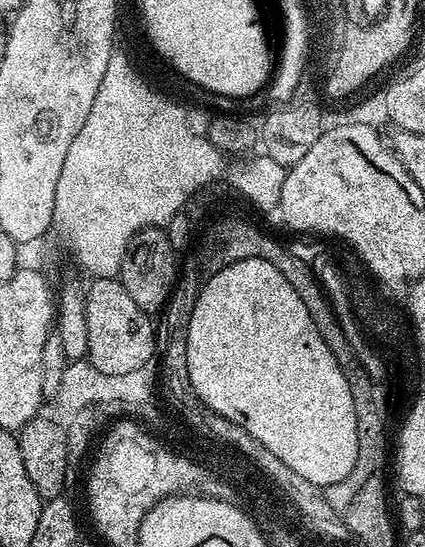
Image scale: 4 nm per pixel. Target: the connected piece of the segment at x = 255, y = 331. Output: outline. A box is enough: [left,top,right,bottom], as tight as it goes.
[186,260,358,487]

